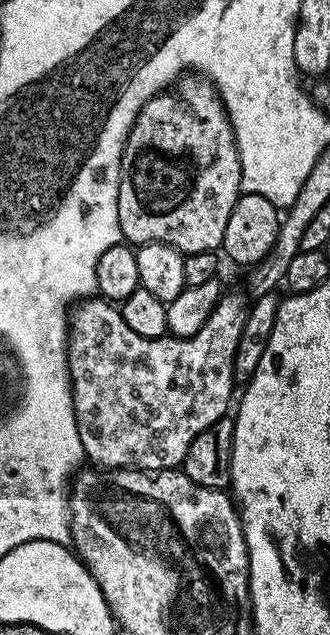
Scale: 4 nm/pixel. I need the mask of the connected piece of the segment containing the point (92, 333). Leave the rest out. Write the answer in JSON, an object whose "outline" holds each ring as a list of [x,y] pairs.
{"outline":[[[237,290],[222,293],[221,299],[217,301],[217,307],[207,316],[207,324],[195,332],[195,336],[190,338],[175,338],[166,336],[163,338],[148,338],[139,336],[139,332],[127,325],[127,320],[123,320],[120,309],[114,303],[100,297],[90,296],[80,303],[71,314],[71,329],[67,334],[67,361],[69,363],[69,384],[73,392],[73,415],[77,421],[77,431],[79,440],[85,449],[85,458],[97,468],[136,468],[138,470],[148,470],[156,472],[159,470],[171,470],[180,467],[187,456],[187,448],[191,448],[191,440],[199,436],[211,424],[215,424],[219,419],[226,417],[230,413],[231,403],[235,398],[233,386],[235,379],[233,365],[235,364],[235,352],[239,345],[239,338],[243,333],[243,326],[247,322],[248,312],[251,305],[250,299],[244,293]]]}

